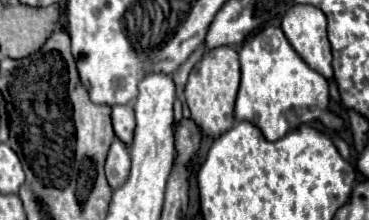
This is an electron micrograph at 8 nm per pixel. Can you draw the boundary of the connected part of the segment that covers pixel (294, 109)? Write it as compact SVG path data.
M267 26L245 40L241 52L241 86L235 100L235 120L255 124L263 138L275 142L301 124L311 124L323 116L329 106L327 80L309 68L287 42L277 26Z

